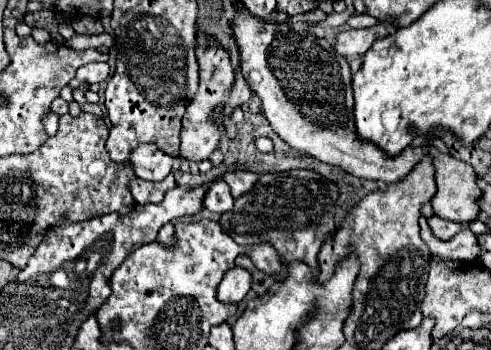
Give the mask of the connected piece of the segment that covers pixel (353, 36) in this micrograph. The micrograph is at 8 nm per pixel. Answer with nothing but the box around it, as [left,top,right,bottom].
[335,23,387,57]

